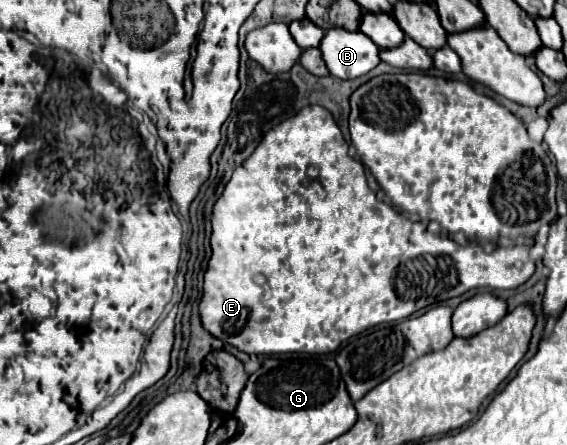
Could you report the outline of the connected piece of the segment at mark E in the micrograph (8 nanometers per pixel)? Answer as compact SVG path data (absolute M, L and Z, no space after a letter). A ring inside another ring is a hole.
M308 105L294 117L288 117L280 125L272 127L260 141L260 145L254 149L252 157L244 161L242 167L236 167L232 179L228 181L222 197L214 205L214 215L212 215L212 257L208 261L208 271L204 275L204 295L200 301L200 315L204 327L218 339L236 345L240 351L246 353L264 353L264 355L274 355L274 353L334 353L338 345L352 335L374 327L378 323L386 321L398 321L406 319L408 315L434 305L442 303L450 297L458 297L470 289L516 289L524 281L528 281L534 273L534 261L530 259L530 249L534 247L536 241L528 241L524 245L498 245L494 251L486 253L478 243L470 241L466 245L458 245L450 237L440 237L420 221L410 221L404 213L392 209L388 203L378 201L376 193L368 187L364 167L360 161L352 159L348 155L348 145L328 113L328 109L320 105ZM254 275L264 275L266 281L262 285L254 283Z

